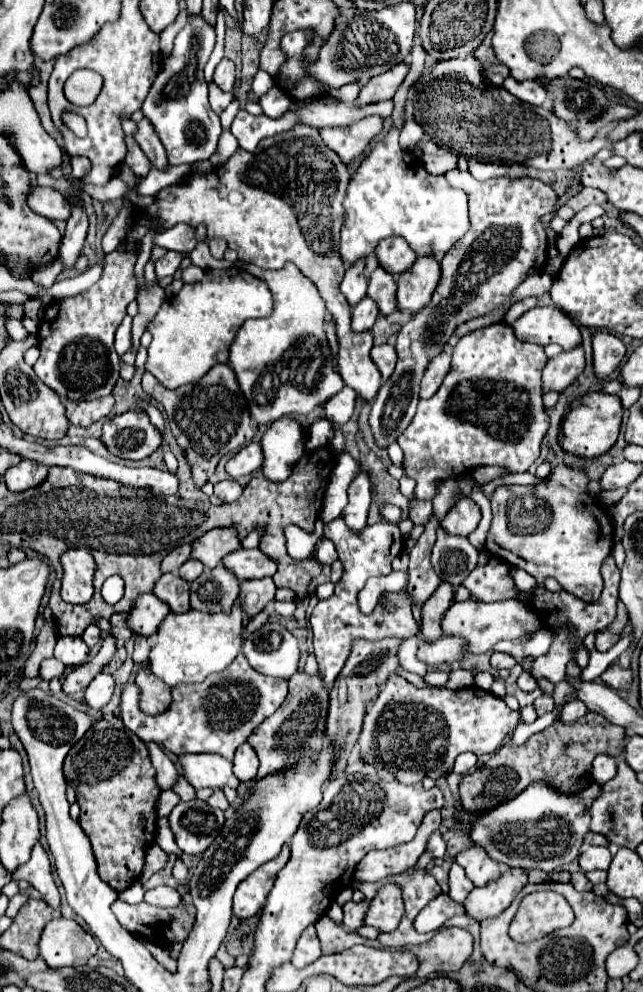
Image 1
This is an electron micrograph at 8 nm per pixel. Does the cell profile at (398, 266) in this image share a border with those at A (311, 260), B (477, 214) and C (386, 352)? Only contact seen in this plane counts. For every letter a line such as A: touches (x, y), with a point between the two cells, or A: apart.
A: apart
B: apart
C: apart

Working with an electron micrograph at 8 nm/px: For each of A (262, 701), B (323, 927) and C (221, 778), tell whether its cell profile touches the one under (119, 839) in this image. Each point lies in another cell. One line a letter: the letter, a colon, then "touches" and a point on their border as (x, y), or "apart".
A: touches (130, 730)
B: apart
C: apart

